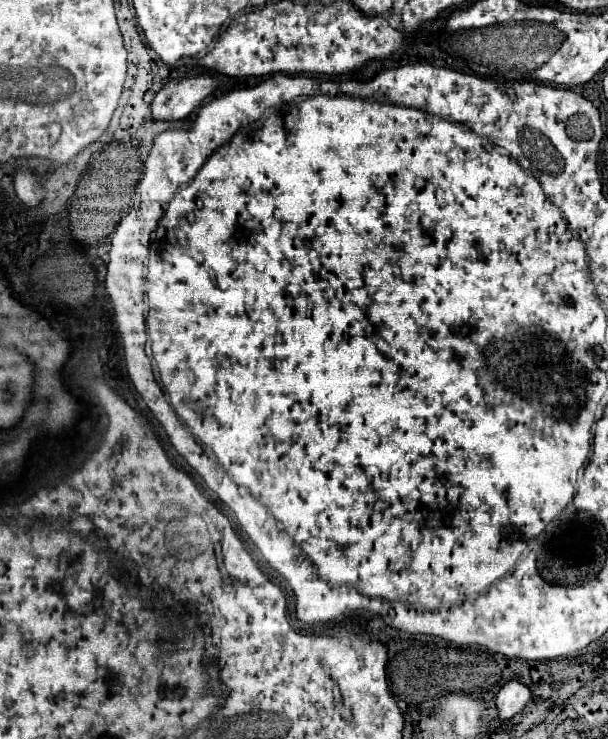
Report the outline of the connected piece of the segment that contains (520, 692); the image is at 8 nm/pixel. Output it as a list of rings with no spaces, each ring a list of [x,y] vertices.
[[[508,681],[496,695],[496,711],[500,721],[512,719],[520,713],[530,699],[530,689],[520,681]]]

